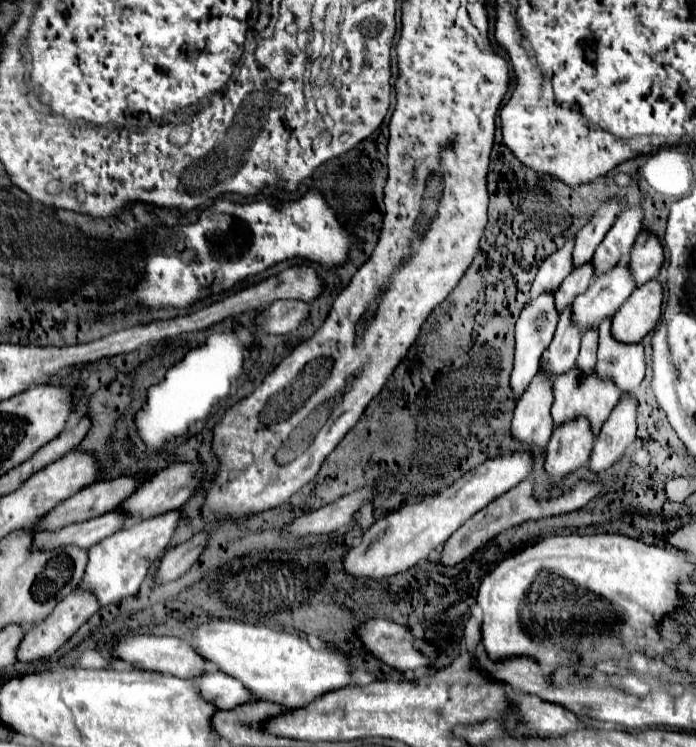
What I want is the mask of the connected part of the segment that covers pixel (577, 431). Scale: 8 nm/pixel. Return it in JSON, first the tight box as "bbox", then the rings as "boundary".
{"bbox":[545,417,595,483],"boundary":[[[575,417],[553,429],[547,445],[545,469],[555,483],[565,479],[571,471],[585,465],[595,443],[593,429],[587,417]]]}

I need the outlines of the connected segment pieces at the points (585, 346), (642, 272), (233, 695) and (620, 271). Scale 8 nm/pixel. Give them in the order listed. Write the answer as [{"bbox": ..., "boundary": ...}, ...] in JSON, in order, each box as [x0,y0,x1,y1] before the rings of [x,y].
[{"bbox":[577,329,597,373],"boundary":[[[585,329],[577,365],[581,367],[581,371],[589,373],[595,367],[595,363],[597,363],[597,329]]]},{"bbox":[631,231,663,285],"boundary":[[[641,231],[631,249],[631,269],[635,273],[637,285],[643,285],[653,279],[661,269],[663,261],[663,245],[657,235],[651,231]]]},{"bbox":[195,665,255,709],"boundary":[[[207,665],[205,673],[195,677],[201,697],[219,709],[233,709],[245,701],[255,701],[255,697],[233,677],[221,673],[215,665]]]},{"bbox":[573,263,635,327],"boundary":[[[629,263],[615,265],[609,271],[599,273],[585,293],[579,293],[573,301],[573,319],[581,327],[595,327],[605,317],[615,315],[635,289]]]}]

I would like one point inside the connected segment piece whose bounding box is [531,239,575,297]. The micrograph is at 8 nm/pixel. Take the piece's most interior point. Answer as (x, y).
(558, 265)

